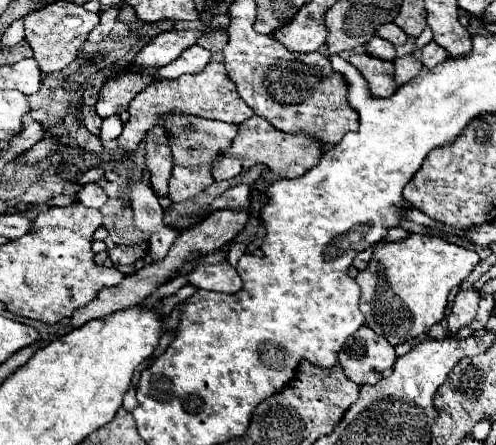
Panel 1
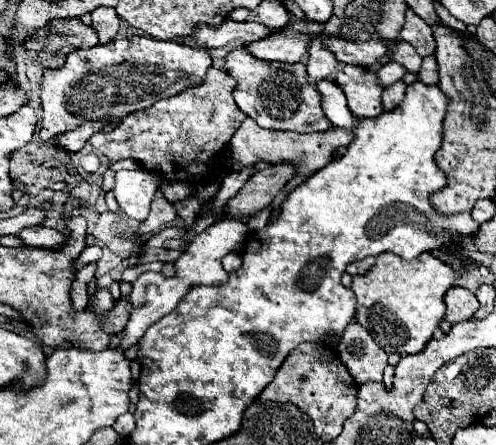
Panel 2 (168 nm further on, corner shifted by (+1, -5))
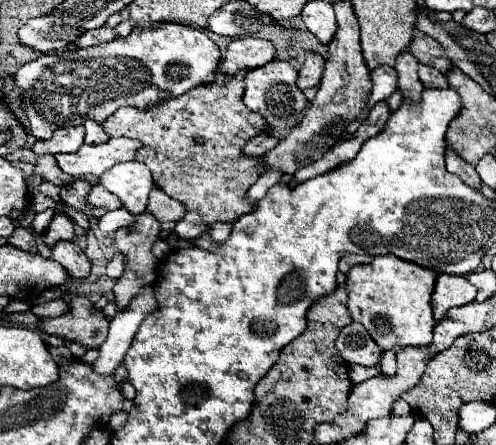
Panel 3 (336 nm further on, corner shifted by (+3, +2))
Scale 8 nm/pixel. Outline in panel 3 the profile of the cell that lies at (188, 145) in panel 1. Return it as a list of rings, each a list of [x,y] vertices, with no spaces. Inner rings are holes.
[[[153,187],[151,189],[151,195],[149,195],[149,203],[147,203],[147,211],[151,215],[155,215],[161,223],[167,223],[167,221],[181,221],[187,213],[187,209],[175,209],[177,207],[177,201],[167,197],[163,189],[159,187]]]

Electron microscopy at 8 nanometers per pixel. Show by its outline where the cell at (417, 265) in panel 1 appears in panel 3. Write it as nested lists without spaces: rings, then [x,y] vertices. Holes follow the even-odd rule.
[[[393,253],[375,255],[371,263],[355,265],[347,273],[347,307],[353,321],[361,323],[381,349],[421,347],[433,339],[431,293],[437,273],[417,263],[395,257]]]

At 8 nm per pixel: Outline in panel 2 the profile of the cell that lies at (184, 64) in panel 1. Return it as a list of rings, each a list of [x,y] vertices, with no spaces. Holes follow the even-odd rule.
[[[149,36],[111,40],[91,50],[73,50],[61,68],[43,72],[39,88],[43,124],[39,136],[51,140],[89,120],[105,120],[107,124],[121,122],[127,114],[145,110],[161,98],[175,96],[189,86],[199,86],[209,66],[211,56],[205,48],[173,40],[161,42]]]

